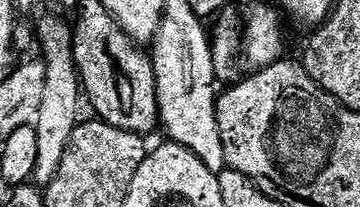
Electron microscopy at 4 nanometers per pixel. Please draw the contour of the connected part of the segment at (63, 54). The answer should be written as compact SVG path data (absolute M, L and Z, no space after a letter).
M51 16L41 19L39 26L37 25L39 48L41 46L43 50L41 56L46 62L43 100L34 125L37 134L37 164L33 180L41 188L46 188L56 178L61 160L70 146L72 132L79 124L76 114L79 98L81 100L81 85L74 62L70 32L69 26L66 27Z

